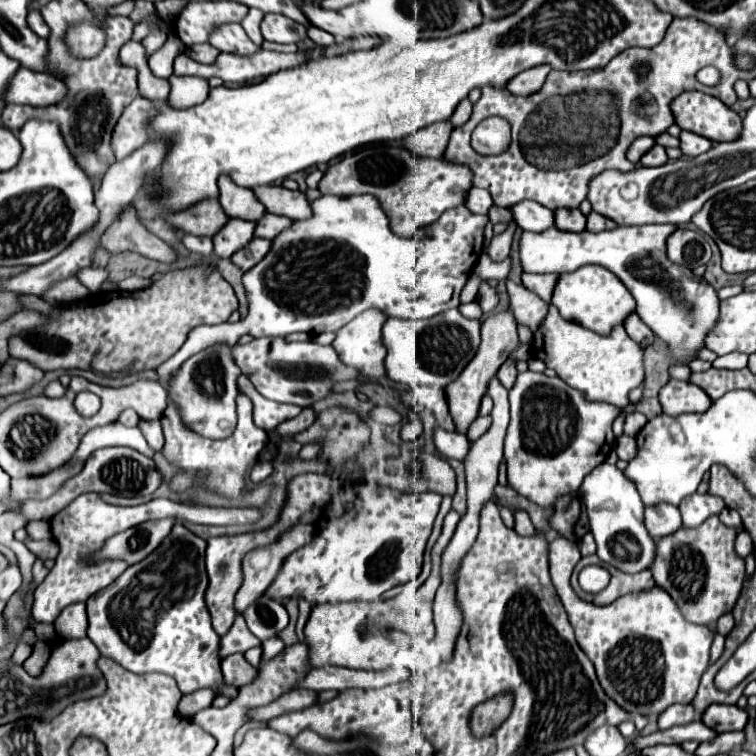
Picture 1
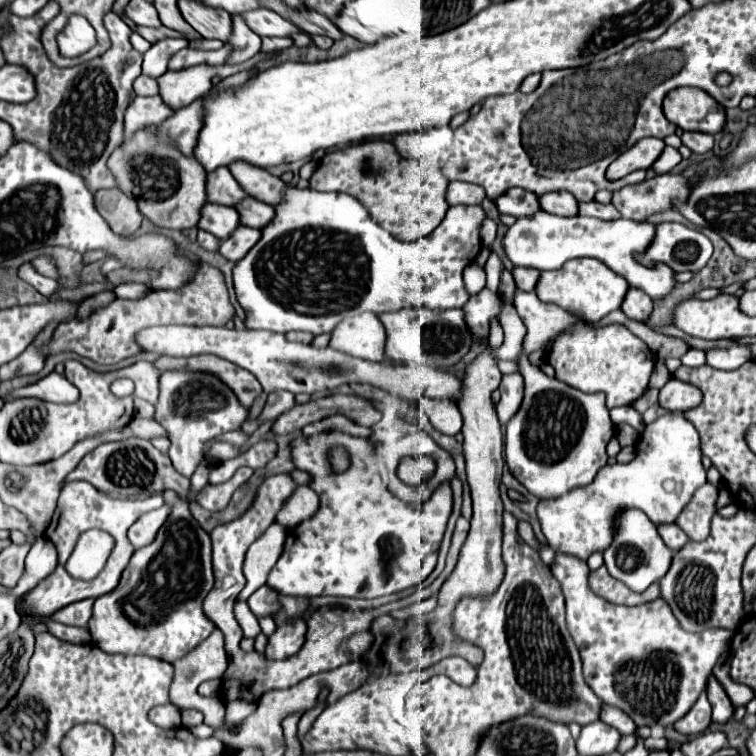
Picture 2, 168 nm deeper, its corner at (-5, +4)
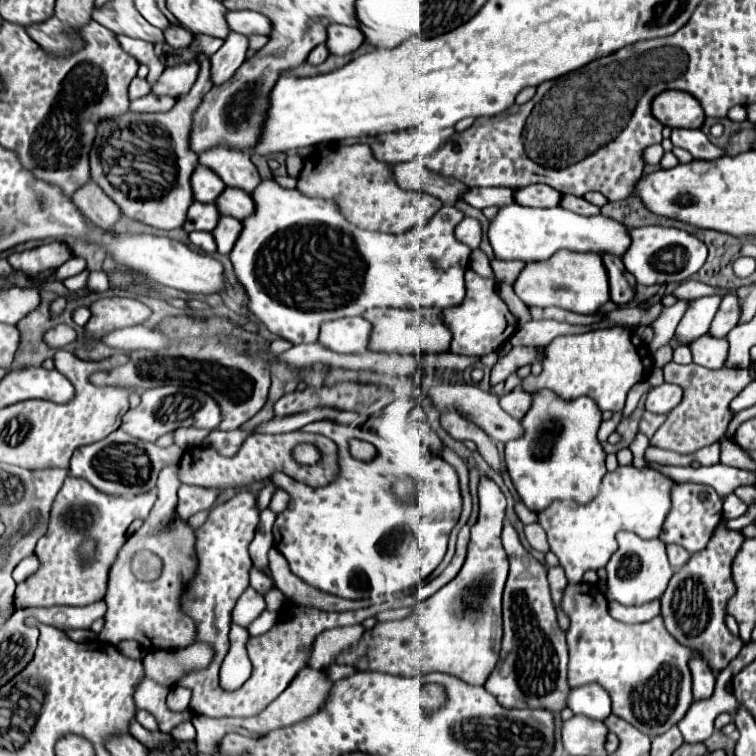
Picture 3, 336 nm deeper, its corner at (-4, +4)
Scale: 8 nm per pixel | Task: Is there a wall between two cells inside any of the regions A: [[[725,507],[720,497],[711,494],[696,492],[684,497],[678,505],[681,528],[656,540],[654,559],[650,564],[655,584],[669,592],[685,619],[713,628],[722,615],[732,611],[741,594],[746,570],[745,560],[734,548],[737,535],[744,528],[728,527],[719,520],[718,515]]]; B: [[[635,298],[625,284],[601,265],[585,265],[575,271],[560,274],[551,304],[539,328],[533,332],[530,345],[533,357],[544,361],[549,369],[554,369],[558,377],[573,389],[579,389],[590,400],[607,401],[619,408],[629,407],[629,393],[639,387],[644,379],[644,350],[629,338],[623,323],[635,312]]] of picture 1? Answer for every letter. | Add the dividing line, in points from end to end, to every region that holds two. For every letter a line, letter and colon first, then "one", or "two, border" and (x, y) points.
A: two, border (717, 515), (711, 514), (693, 527), (681, 526)
B: two, border (551, 304), (567, 320), (578, 323), (602, 335), (610, 333), (618, 325), (621, 326)

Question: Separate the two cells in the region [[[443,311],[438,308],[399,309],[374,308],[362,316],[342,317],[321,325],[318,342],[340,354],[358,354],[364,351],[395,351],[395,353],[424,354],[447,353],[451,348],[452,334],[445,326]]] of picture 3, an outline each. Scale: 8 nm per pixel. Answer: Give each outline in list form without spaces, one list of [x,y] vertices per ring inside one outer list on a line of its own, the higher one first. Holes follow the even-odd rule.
[[[374,308],[365,311],[362,317],[372,323],[372,335],[369,338],[368,351],[395,351],[395,353],[424,354],[447,353],[451,348],[452,334],[445,326],[442,318],[443,311],[438,308],[399,309]]]
[[[342,317],[321,325],[318,342],[340,354],[358,354],[368,350],[372,323],[365,317]]]

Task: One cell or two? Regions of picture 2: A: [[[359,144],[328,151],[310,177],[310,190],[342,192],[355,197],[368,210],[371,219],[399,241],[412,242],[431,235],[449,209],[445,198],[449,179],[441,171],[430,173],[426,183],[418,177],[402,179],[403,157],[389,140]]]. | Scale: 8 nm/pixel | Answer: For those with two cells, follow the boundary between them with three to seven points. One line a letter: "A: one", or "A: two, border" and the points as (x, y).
A: one

